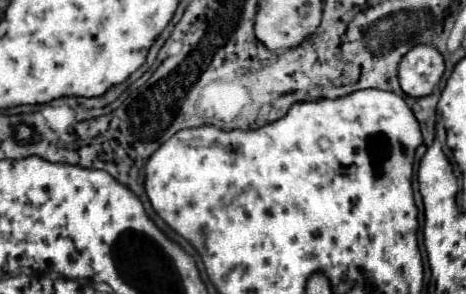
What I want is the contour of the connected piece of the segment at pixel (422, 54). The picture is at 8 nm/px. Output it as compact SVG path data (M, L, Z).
M416 45L398 67L400 87L406 95L424 97L430 95L436 83L442 79L444 73L444 59L440 51L432 45Z

